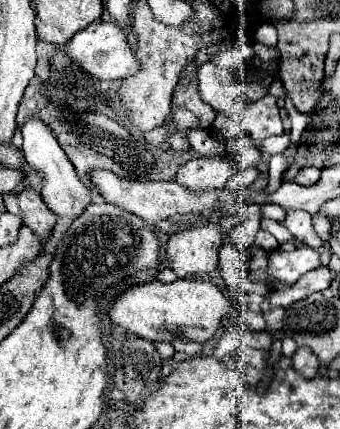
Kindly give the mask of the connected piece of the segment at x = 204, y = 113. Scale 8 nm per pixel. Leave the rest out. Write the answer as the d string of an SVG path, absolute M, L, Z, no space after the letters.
M191 61L191 63L183 69L183 73L185 73L185 71L191 75L191 83L189 83L189 87L185 87L185 89L175 87L173 107L175 107L175 105L187 107L189 111L193 111L193 113L199 117L199 121L203 123L203 129L211 129L211 127L213 127L213 119L215 119L215 111L199 97L197 79L195 79L195 75L197 75L197 65L195 65L195 61Z

